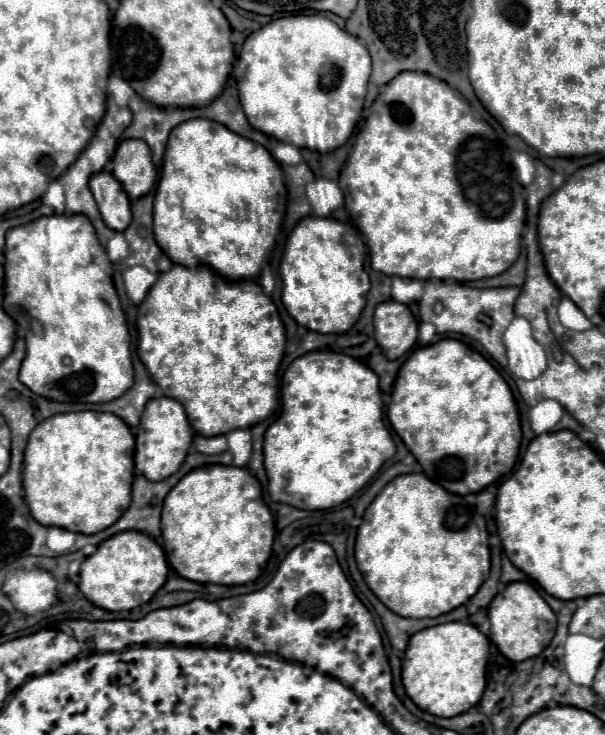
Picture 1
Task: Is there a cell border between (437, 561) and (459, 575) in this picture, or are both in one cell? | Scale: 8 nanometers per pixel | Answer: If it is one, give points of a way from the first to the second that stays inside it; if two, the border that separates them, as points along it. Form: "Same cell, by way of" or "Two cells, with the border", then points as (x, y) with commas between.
Same cell, by way of (453, 575)

